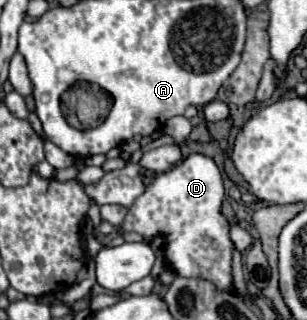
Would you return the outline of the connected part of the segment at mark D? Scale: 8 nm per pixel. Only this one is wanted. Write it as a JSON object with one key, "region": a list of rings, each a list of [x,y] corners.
{"region":[[[191,154],[181,160],[173,170],[157,174],[147,186],[145,194],[135,200],[123,222],[123,232],[137,232],[151,242],[159,232],[165,234],[165,256],[169,268],[177,274],[191,276],[203,274],[211,278],[219,290],[233,290],[232,253],[235,249],[230,239],[230,224],[221,213],[223,180],[217,164],[201,154]]]}

